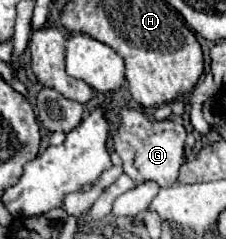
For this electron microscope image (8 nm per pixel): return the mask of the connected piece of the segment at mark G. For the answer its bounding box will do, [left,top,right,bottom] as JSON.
[111,108,187,186]

